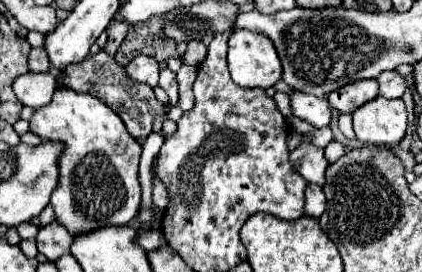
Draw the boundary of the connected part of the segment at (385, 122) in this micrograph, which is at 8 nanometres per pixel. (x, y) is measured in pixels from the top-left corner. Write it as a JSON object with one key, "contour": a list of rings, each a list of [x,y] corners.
{"contour":[[[376,97],[352,113],[356,139],[366,145],[396,145],[406,133],[402,99]]]}

